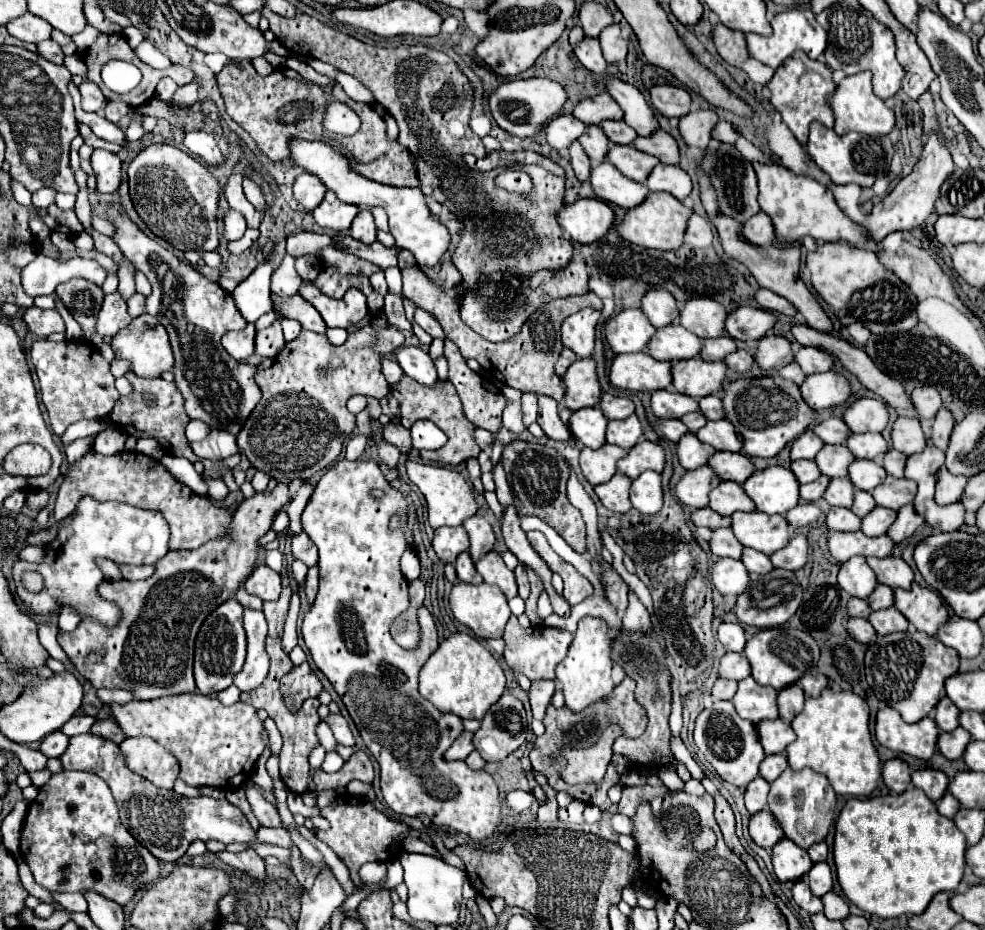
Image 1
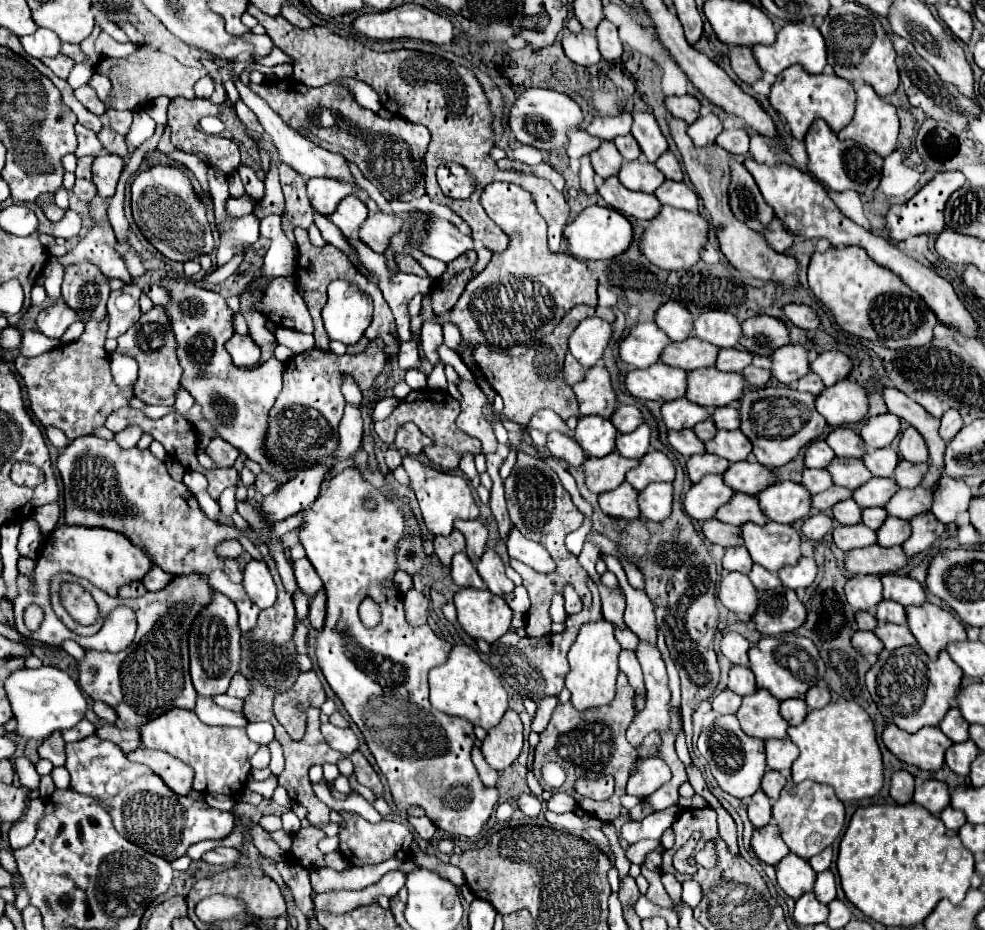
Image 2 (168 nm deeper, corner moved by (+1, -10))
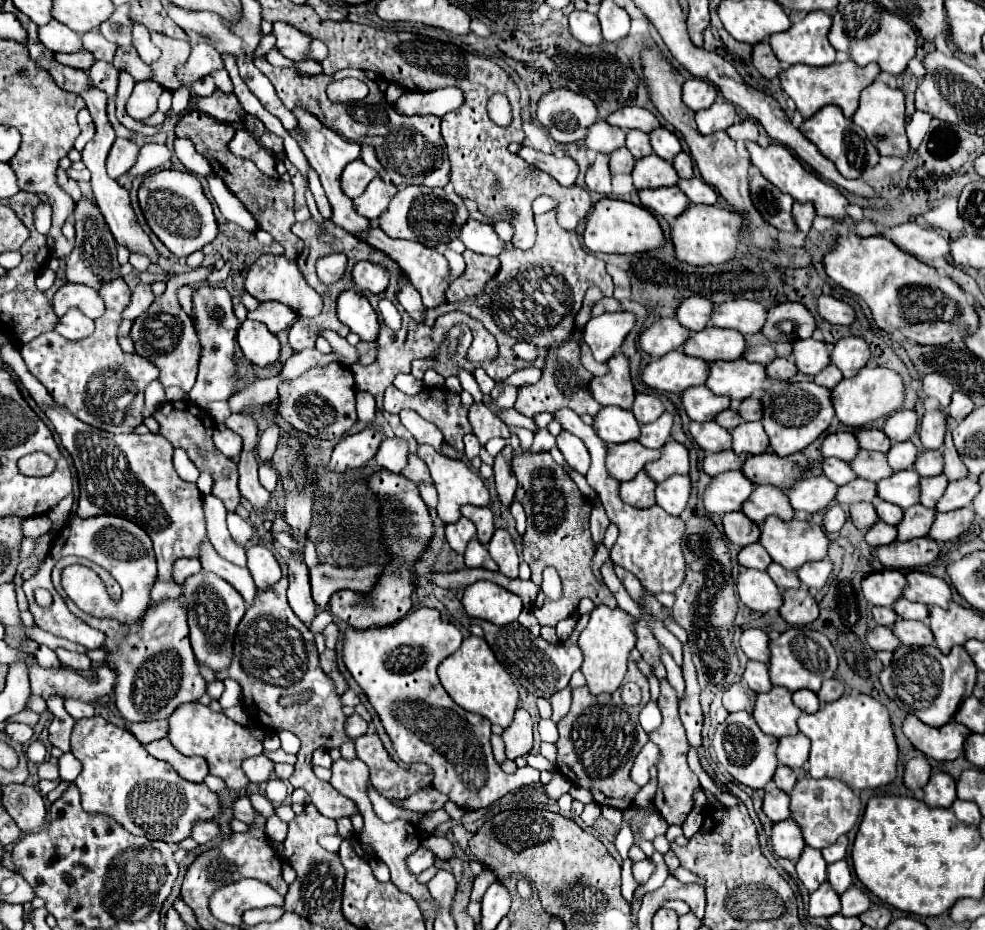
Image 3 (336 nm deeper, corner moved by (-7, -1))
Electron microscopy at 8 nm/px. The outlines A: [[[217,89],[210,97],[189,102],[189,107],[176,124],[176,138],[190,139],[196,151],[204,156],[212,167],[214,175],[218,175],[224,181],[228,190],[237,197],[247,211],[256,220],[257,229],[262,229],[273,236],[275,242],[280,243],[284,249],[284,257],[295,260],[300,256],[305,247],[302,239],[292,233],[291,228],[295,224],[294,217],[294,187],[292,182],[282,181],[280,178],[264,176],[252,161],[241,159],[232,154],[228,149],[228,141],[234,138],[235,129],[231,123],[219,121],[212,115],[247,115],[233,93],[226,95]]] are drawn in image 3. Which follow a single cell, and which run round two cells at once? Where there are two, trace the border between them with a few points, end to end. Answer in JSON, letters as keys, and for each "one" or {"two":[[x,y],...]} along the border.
{"A":"one"}

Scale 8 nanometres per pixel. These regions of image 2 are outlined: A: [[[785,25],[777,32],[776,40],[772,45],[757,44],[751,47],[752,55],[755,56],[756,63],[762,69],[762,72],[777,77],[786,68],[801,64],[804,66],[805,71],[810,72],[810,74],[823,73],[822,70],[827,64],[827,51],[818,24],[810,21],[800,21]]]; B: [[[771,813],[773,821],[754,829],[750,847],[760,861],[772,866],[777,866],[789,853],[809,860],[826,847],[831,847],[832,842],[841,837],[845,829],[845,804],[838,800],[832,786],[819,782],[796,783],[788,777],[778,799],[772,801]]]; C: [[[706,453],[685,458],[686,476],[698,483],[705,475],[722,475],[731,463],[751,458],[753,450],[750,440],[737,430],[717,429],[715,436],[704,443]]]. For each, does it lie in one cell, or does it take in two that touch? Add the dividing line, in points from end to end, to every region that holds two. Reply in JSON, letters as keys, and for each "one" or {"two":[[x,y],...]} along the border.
{"A":"one","B":{"two":[[772,821],[776,824],[781,840],[790,852]]},"C":{"two":[[706,452],[724,457],[730,463]]}}

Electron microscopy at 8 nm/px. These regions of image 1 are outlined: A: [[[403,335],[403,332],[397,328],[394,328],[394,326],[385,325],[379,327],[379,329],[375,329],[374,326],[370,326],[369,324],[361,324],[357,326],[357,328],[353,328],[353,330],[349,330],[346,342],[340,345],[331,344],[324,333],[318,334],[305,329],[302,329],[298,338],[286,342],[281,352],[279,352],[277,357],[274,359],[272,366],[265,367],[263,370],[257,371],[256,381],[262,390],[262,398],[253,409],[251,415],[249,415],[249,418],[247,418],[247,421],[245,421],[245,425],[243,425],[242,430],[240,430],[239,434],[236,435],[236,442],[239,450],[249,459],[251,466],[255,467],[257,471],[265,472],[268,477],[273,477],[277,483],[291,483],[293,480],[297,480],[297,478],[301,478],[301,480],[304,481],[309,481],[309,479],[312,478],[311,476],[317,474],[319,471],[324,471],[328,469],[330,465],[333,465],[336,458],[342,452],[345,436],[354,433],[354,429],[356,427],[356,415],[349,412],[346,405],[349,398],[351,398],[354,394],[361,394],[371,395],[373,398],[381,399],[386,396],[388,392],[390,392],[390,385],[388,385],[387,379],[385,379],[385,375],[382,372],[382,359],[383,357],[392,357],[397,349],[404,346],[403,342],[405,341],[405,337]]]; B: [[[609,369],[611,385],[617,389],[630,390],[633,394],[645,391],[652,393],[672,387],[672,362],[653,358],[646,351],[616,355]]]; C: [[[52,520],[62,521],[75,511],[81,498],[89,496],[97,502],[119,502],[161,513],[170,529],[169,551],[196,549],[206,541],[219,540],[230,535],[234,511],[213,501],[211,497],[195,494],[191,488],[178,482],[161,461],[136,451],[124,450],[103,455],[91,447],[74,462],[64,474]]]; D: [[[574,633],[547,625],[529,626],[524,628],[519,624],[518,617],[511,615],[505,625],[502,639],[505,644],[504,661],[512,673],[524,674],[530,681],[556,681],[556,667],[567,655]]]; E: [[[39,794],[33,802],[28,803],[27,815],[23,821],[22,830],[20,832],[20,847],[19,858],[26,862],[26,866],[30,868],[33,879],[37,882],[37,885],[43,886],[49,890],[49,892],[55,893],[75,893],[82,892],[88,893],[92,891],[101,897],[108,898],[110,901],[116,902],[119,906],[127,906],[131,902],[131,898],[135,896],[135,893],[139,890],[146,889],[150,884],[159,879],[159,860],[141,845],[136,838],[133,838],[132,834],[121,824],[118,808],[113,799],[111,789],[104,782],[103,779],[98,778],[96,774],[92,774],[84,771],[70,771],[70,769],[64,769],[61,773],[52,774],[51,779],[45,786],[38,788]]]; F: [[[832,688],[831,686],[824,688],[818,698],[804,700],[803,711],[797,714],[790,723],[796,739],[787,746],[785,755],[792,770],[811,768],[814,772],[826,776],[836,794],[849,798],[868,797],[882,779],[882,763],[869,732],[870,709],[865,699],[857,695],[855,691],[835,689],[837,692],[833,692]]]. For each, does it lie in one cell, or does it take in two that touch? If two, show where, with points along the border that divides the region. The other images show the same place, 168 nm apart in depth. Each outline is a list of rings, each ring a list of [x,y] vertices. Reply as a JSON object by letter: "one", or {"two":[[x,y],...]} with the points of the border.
{"A":"one","B":"one","C":"one","D":"one","E":"one","F":"one"}

